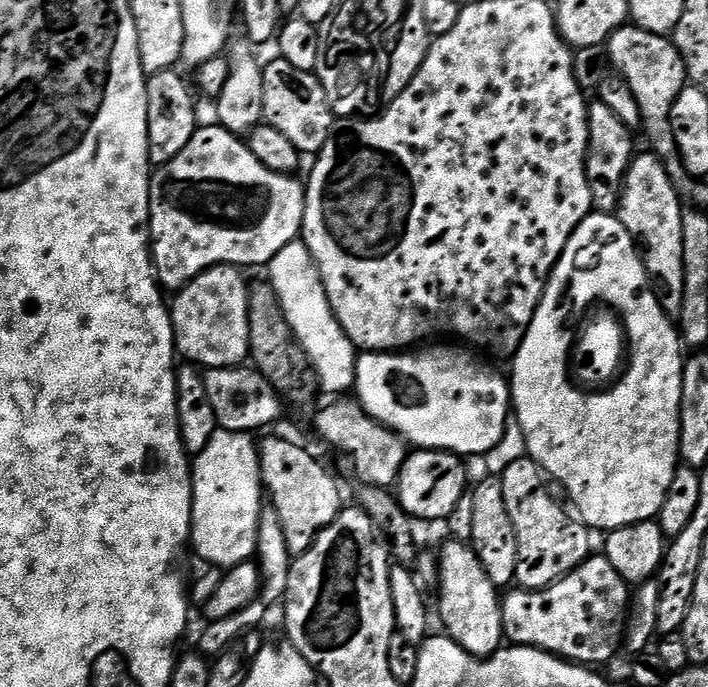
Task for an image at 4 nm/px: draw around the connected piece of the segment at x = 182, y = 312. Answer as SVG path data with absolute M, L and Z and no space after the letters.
M217 266L215 268L208 268L200 276L195 276L192 281L187 284L185 288L179 289L176 301L171 301L170 311L172 314L172 329L176 335L176 351L181 357L184 356L185 361L191 362L193 365L199 366L201 369L207 370L210 368L234 368L243 365L249 359L250 353L248 350L248 343L250 342L250 326L248 325L248 290L250 287L249 281L244 281L244 276L239 267L236 266Z

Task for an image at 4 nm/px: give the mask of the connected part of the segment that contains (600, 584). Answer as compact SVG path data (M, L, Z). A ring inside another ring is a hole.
M593 554L580 563L570 574L566 574L558 582L554 582L549 588L522 588L513 587L511 590L505 591L502 596L500 609L502 610L502 626L504 627L504 635L513 645L523 646L525 648L540 648L543 652L551 652L554 656L559 656L569 662L575 662L585 666L600 666L596 664L604 664L607 660L612 660L616 656L616 651L621 651L624 643L624 627L628 625L628 605L630 603L630 585L627 580L618 574L618 570L614 570L614 566L610 566L607 556L603 554Z

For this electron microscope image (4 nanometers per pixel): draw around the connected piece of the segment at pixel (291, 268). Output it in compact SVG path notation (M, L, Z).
M297 238L282 246L278 254L267 265L270 282L282 302L284 317L290 322L296 340L306 350L310 362L316 371L316 378L321 389L332 394L344 394L356 383L356 361L358 349L344 328L336 321L318 266L304 245L303 239Z

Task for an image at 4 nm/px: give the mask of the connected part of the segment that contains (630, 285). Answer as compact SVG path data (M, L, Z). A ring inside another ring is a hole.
M615 215L587 216L576 227L575 234L566 246L564 256L568 258L576 256L572 268L580 272L580 280L592 291L592 297L581 302L580 313L577 314L576 320L569 322L568 333L564 333L560 332L560 316L566 315L568 308L564 304L556 304L555 283L549 282L544 287L544 296L540 299L538 310L526 330L526 338L511 361L513 364L512 376L510 375L510 404L514 409L514 419L522 426L522 434L526 434L528 456L535 460L549 477L552 475L554 479L560 480L561 486L568 491L568 496L572 499L573 506L576 507L575 515L587 524L589 529L611 530L625 528L643 520L656 520L662 510L662 502L666 502L666 490L670 490L670 482L674 482L674 474L681 463L680 403L682 402L682 374L686 352L682 347L677 325L664 313L658 302L656 291L652 289L652 283L648 280L648 272L644 269L641 249L626 230L626 226Z

